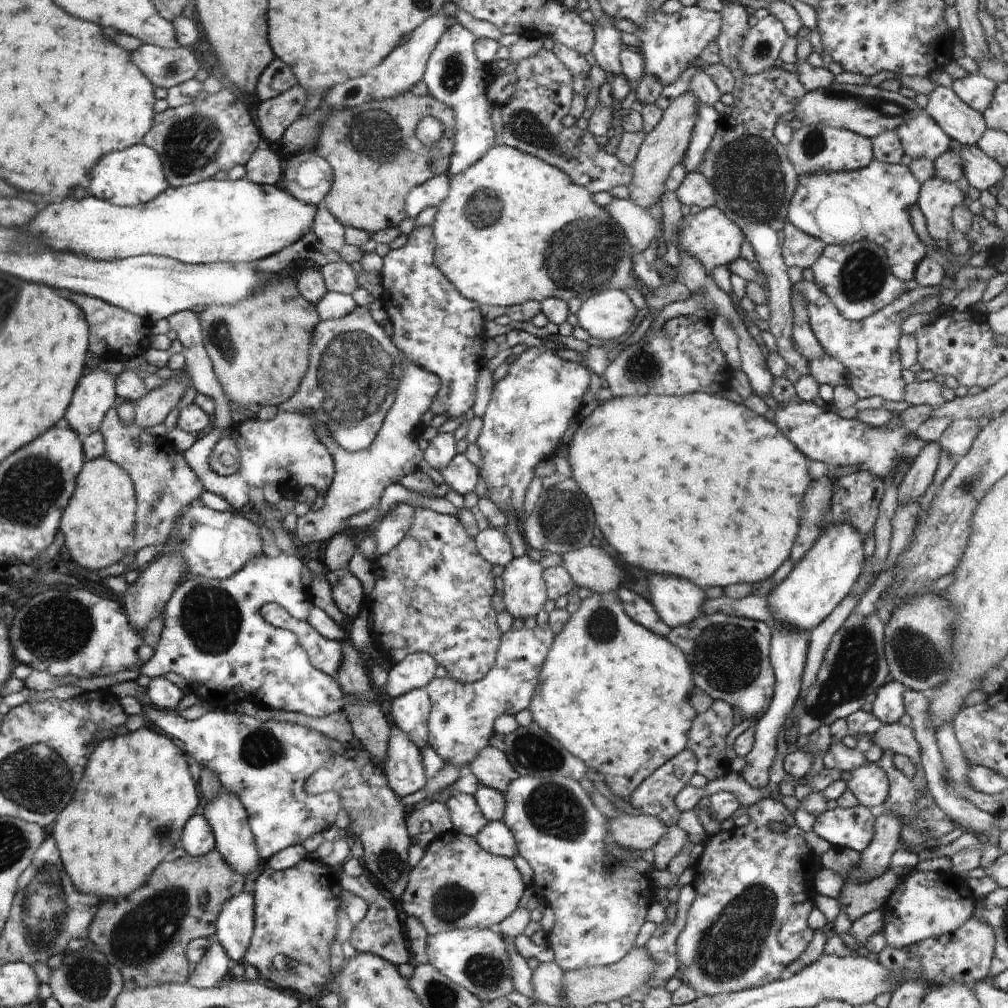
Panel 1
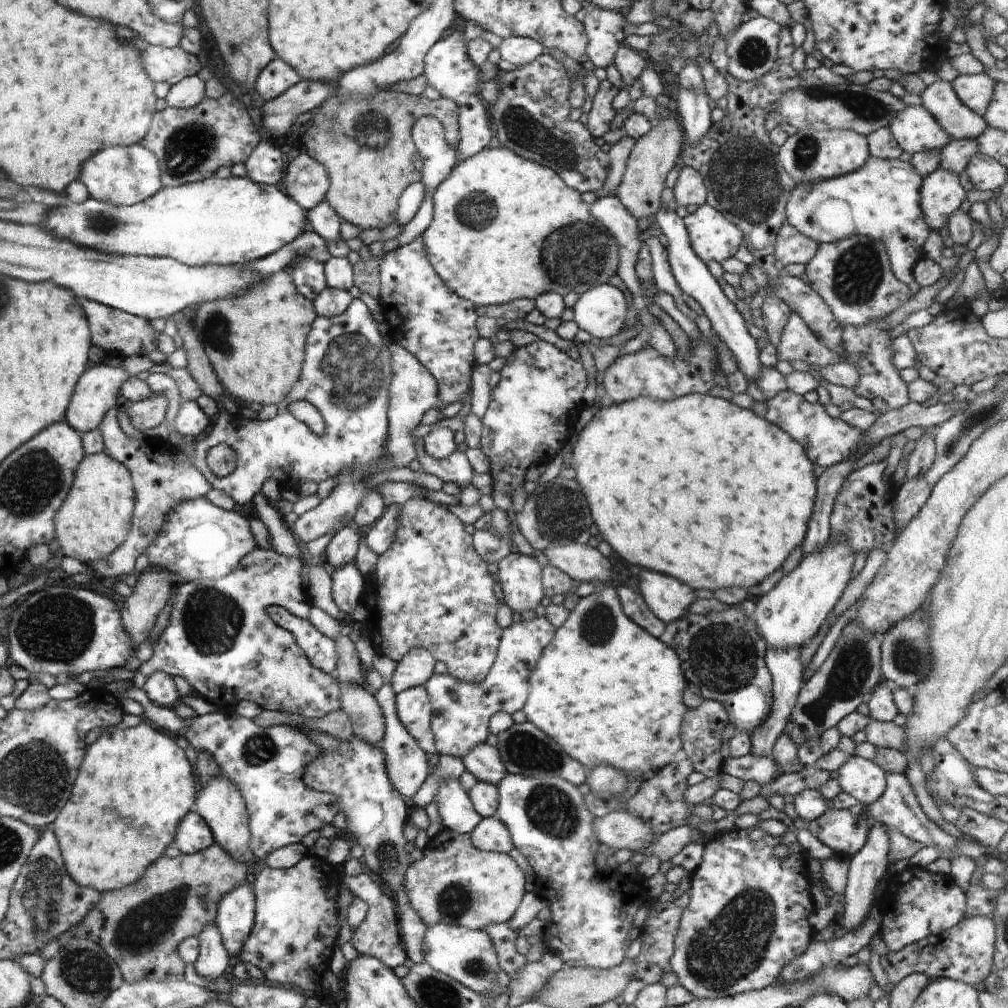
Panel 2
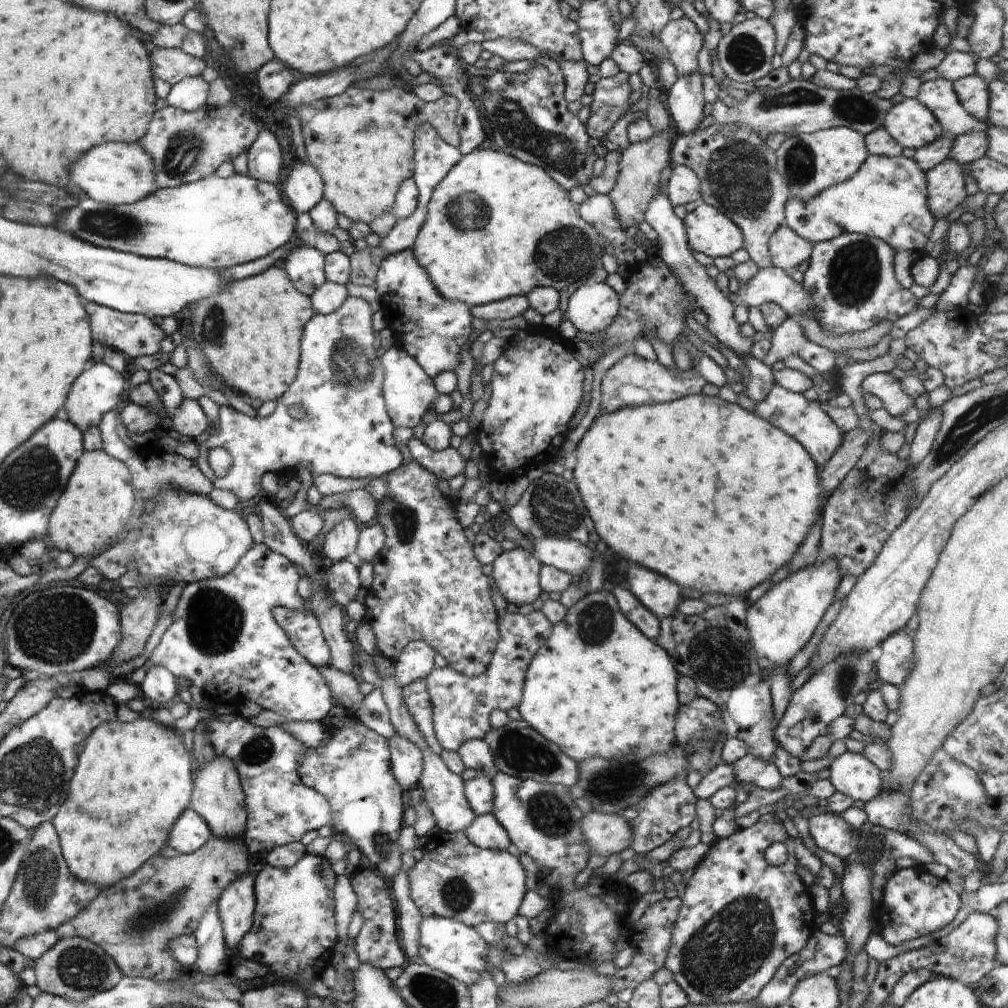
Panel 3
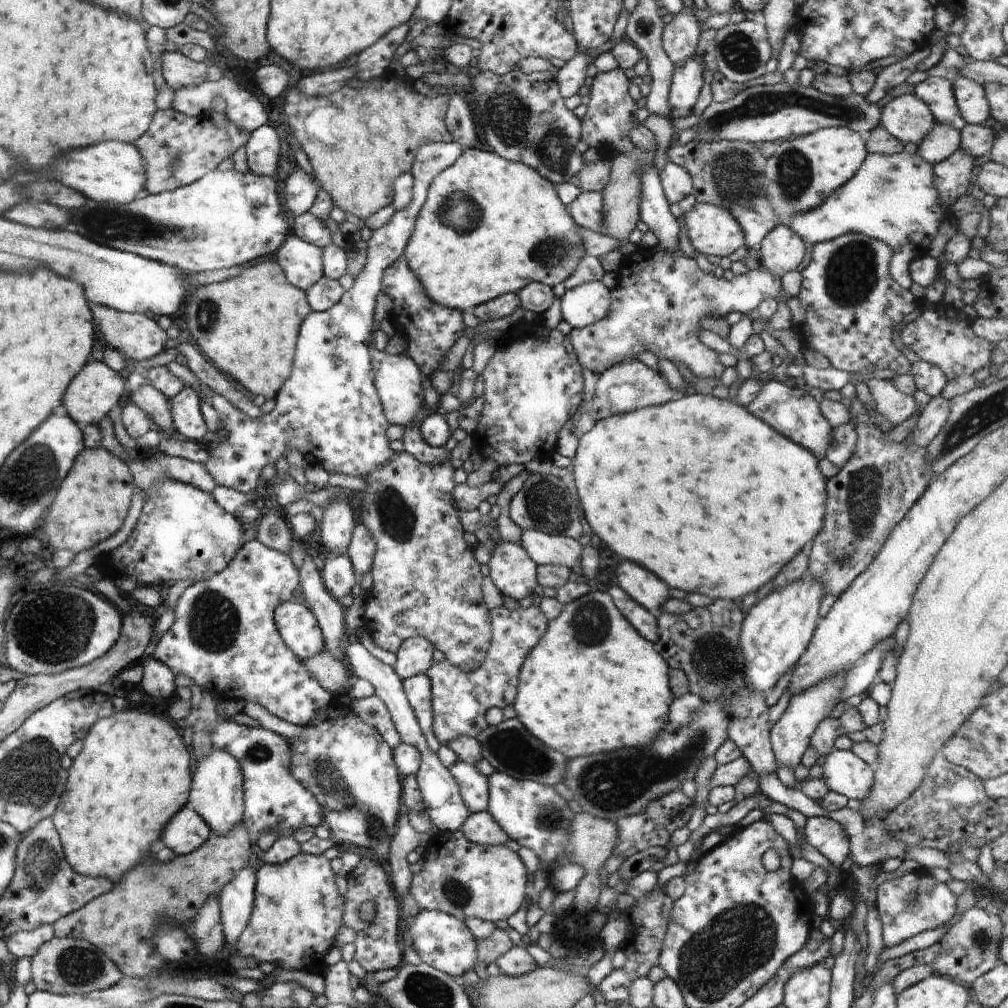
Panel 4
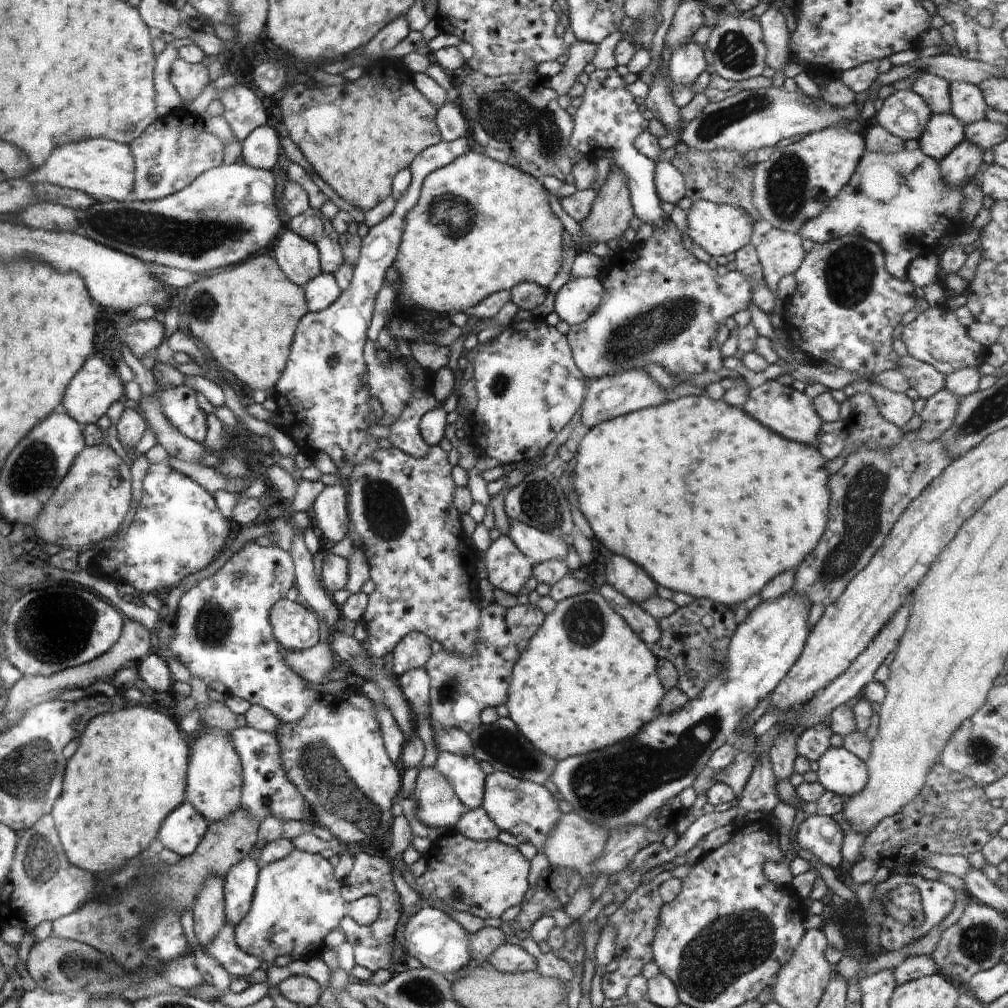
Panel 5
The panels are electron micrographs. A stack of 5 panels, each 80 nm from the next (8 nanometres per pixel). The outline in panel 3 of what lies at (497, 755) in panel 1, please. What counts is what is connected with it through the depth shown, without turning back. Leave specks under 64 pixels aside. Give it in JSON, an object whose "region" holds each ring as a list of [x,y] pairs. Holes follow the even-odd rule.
{"region":[[[476,739],[465,742],[456,751],[466,768],[481,770],[484,776],[492,780],[493,776],[498,773],[495,763],[496,756],[490,750],[484,739]]]}

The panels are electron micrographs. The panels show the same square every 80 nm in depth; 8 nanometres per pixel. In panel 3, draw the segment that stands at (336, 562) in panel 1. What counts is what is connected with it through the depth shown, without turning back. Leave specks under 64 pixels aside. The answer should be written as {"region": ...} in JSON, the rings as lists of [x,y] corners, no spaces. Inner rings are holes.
{"region":[[[351,515],[344,518],[324,540],[323,552],[335,562],[353,559],[359,539],[360,524]]]}

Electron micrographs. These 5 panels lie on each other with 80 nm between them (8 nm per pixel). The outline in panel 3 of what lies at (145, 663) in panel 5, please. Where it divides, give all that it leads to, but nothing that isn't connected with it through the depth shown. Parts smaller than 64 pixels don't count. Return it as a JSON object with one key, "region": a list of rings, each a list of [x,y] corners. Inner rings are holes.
{"region":[[[153,665],[146,669],[146,676],[139,685],[142,696],[158,702],[161,706],[168,707],[178,700],[176,691],[177,678],[164,667]]]}

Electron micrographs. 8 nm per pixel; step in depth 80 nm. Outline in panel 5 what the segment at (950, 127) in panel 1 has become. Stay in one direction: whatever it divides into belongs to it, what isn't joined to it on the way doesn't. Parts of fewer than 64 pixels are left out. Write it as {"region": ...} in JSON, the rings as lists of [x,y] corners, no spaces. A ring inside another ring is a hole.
{"region":[[[919,72],[912,91],[921,96],[934,115],[951,114],[950,82],[928,72]]]}

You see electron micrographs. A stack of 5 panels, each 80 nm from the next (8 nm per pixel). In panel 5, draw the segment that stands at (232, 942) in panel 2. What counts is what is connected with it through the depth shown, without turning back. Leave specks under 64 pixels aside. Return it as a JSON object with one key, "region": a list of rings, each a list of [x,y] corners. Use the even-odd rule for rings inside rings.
{"region":[[[248,856],[237,862],[224,878],[225,920],[234,930],[250,910],[259,870],[256,861]]]}

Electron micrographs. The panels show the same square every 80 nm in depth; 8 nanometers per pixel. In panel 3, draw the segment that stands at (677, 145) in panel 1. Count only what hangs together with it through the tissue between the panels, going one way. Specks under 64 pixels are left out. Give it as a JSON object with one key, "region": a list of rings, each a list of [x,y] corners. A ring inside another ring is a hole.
{"region":[[[667,131],[654,133],[647,141],[626,143],[619,162],[619,173],[614,188],[608,196],[612,199],[617,217],[631,232],[645,220],[645,212],[651,200],[659,193],[660,174],[666,166],[671,166],[672,138]]]}

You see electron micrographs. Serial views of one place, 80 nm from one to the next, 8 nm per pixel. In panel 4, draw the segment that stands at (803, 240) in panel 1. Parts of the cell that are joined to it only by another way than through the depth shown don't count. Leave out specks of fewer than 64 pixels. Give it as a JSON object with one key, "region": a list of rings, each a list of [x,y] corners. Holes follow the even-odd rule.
{"region":[[[782,222],[761,242],[760,264],[780,278],[800,266],[806,254],[806,243]]]}

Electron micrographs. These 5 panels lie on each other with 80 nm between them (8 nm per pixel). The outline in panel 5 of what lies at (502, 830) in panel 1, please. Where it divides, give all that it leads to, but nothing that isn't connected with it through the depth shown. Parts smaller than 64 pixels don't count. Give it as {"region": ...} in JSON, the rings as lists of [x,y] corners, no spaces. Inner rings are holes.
{"region":[[[483,808],[468,809],[468,812],[463,814],[460,820],[457,820],[453,831],[458,831],[466,838],[478,842],[496,841],[501,832]]]}

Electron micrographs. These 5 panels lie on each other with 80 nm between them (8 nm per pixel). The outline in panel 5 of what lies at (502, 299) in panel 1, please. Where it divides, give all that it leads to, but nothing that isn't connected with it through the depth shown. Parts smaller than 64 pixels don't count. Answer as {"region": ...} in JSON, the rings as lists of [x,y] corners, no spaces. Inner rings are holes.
{"region":[[[474,146],[462,156],[459,156],[454,162],[431,172],[424,179],[419,199],[414,208],[410,209],[410,212],[405,215],[402,242],[392,266],[399,272],[402,281],[402,288],[396,294],[397,308],[406,315],[413,309],[420,308],[448,316],[457,312],[464,312],[498,291],[510,291],[512,287],[524,281],[538,283],[540,286],[548,288],[548,284],[554,280],[560,270],[560,266],[562,266],[562,253],[564,253],[565,243],[562,237],[565,231],[564,225],[552,211],[550,200],[548,199],[549,195],[550,193],[542,186],[542,182],[531,174],[526,174],[519,168],[491,159],[486,153],[479,151]]]}

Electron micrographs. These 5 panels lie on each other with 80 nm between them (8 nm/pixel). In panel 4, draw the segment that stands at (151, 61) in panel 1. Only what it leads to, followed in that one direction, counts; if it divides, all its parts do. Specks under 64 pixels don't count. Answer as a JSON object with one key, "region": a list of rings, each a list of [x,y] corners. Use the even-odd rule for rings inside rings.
{"region":[[[179,50],[164,51],[161,58],[164,80],[173,91],[184,85],[196,88],[196,84],[206,80],[207,66],[202,61],[193,61]]]}

